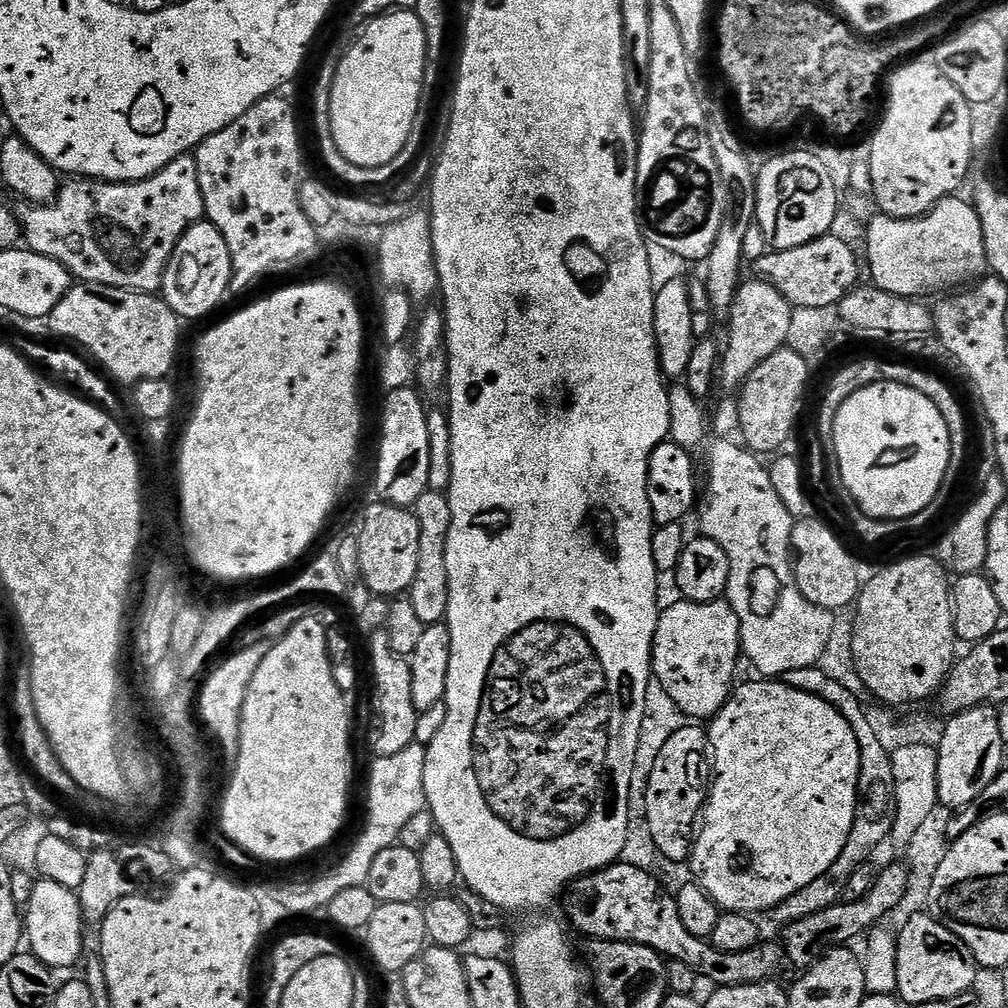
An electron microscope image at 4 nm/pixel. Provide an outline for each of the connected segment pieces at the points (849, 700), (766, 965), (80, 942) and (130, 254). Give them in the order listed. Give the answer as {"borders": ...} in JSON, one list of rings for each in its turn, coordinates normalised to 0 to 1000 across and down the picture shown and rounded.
{"borders":[[[[812,661],[797,663],[782,667],[776,673],[777,678],[785,683],[796,685],[800,688],[814,690],[819,696],[823,696],[843,716],[843,724],[847,724],[847,732],[851,732],[851,744],[853,745],[853,784],[849,796],[849,811],[847,819],[843,819],[843,831],[839,831],[839,839],[835,839],[835,847],[823,859],[815,871],[804,875],[792,887],[784,887],[780,895],[776,895],[766,902],[764,912],[773,919],[781,919],[792,915],[792,911],[804,911],[804,907],[812,907],[812,903],[819,903],[823,899],[834,896],[837,880],[847,867],[847,863],[858,860],[861,853],[880,834],[885,827],[885,820],[889,814],[889,777],[887,776],[887,760],[885,748],[874,739],[864,714],[859,712],[858,699],[853,699],[854,691],[848,687],[839,685],[827,673],[822,673]]],[[[612,855],[606,857],[604,861],[596,861],[593,865],[586,865],[584,869],[577,869],[573,873],[567,874],[559,886],[560,909],[559,912],[564,918],[568,917],[577,928],[583,929],[587,933],[612,933],[613,935],[625,935],[626,937],[636,937],[645,938],[649,943],[664,953],[672,952],[675,956],[680,956],[687,965],[695,973],[703,972],[706,978],[715,980],[727,980],[728,978],[740,978],[741,976],[757,976],[765,973],[766,968],[777,957],[780,952],[780,944],[773,936],[761,937],[755,935],[744,938],[744,942],[712,942],[699,930],[685,927],[681,923],[681,918],[677,916],[677,911],[673,907],[673,895],[670,888],[655,878],[655,873],[651,869],[646,869],[639,861],[634,861],[631,857],[619,857]]],[[[37,872],[22,913],[22,921],[26,926],[26,937],[32,939],[29,940],[31,947],[53,962],[69,959],[83,940],[83,921],[85,922],[76,886],[65,879],[58,879],[58,875]]],[[[190,153],[173,157],[149,177],[130,183],[71,177],[51,202],[25,207],[18,217],[28,248],[63,262],[76,279],[148,292],[160,289],[163,269],[183,229],[203,217],[200,185],[196,185],[196,165]]]]}

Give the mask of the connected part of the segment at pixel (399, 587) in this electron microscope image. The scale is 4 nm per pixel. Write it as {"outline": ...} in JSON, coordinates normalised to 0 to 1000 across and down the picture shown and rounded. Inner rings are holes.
{"outline":[[[372,498],[361,508],[361,521],[355,526],[355,558],[357,559],[356,574],[359,576],[361,582],[368,587],[370,592],[385,591],[384,593],[392,593],[398,589],[404,588],[405,584],[409,582],[411,577],[411,569],[415,569],[415,514],[409,504],[396,504],[390,500],[382,500],[380,498]]]}

